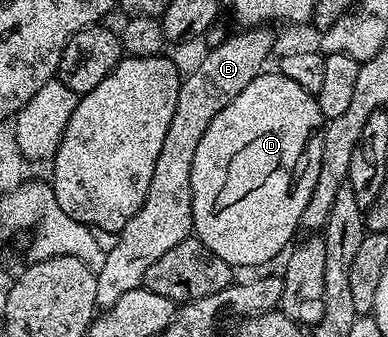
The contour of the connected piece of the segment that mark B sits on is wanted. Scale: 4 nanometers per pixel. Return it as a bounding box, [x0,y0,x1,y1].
[96,26,272,310]

